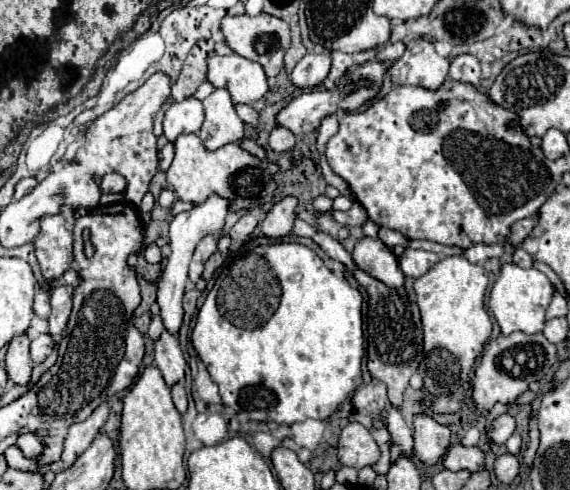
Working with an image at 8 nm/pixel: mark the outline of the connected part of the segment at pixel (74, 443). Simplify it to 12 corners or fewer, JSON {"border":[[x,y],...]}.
{"border":[[104,403],[86,421],[72,425],[62,459],[52,471],[68,469],[88,449],[108,417]]}

